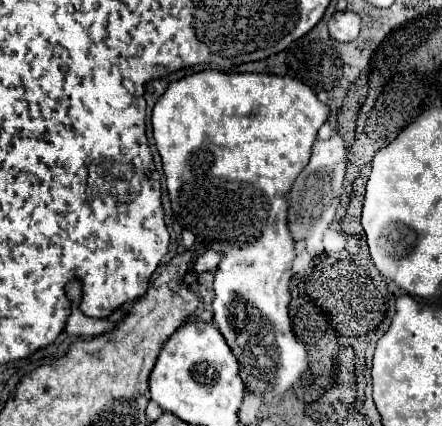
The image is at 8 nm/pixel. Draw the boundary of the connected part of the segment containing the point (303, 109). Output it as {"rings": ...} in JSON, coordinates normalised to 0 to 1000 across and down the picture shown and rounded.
{"rings":[[[459,164],[459,169],[446,169],[446,174],[419,178],[410,188],[400,188],[400,192],[387,192],[382,207],[373,211],[373,221],[360,230],[360,239],[346,254],[346,319],[351,319],[351,338],[355,338],[355,352],[360,352],[364,376],[369,376],[369,399],[373,399],[373,413],[378,413],[378,451],[382,451],[382,465],[387,465],[391,507],[410,526],[410,535],[432,540],[446,554],[450,573],[464,573],[468,582],[491,587],[491,592],[505,596],[505,606],[500,606],[500,615],[495,615],[495,624],[486,634],[486,662],[482,662],[482,681],[486,681],[486,704],[482,704],[486,761],[509,784],[509,798],[514,798],[518,817],[527,822],[532,840],[541,845],[545,878],[554,887],[554,901],[559,901],[563,920],[590,920],[600,930],[604,948],[627,948],[631,934],[658,911],[658,901],[672,901],[681,878],[695,869],[695,822],[667,793],[667,784],[658,775],[658,746],[654,746],[654,709],[658,709],[654,662],[658,662],[658,648],[663,648],[658,620],[663,620],[672,596],[667,596],[667,559],[663,559],[663,549],[658,549],[658,540],[649,531],[649,493],[654,493],[654,469],[658,469],[654,465],[658,437],[663,437],[667,418],[681,408],[681,399],[695,390],[699,366],[704,366],[704,343],[708,343],[713,319],[717,319],[717,305],[726,300],[726,291],[735,291],[740,272],[744,272],[740,244],[722,239],[717,225],[708,221],[708,211],[695,197],[686,197],[681,188],[672,188],[672,183],[622,178],[622,174],[563,174],[563,169],[554,169],[554,174],[509,174],[509,169],[491,169],[491,164]]]}

